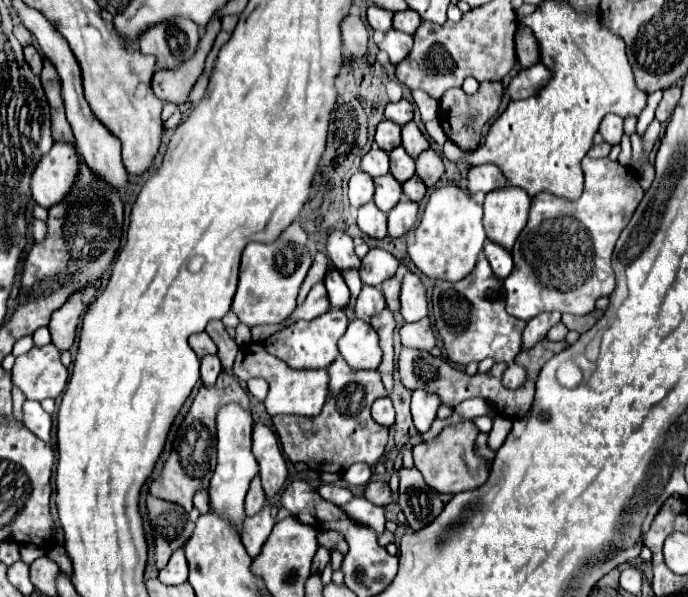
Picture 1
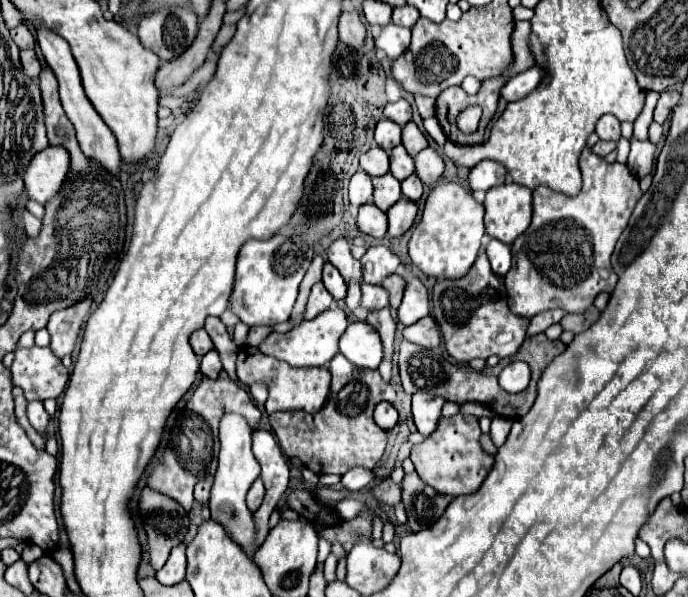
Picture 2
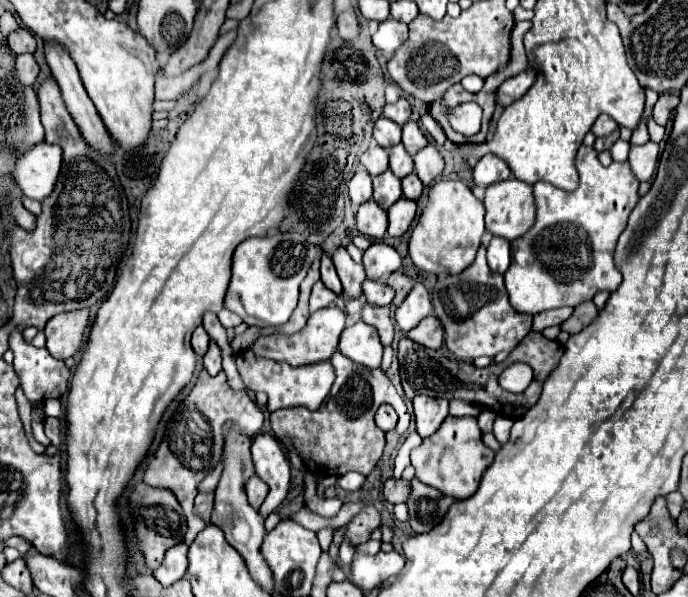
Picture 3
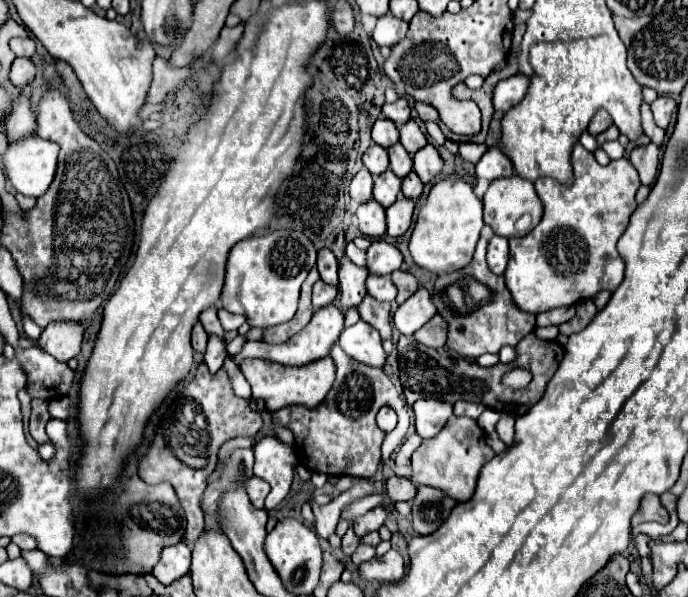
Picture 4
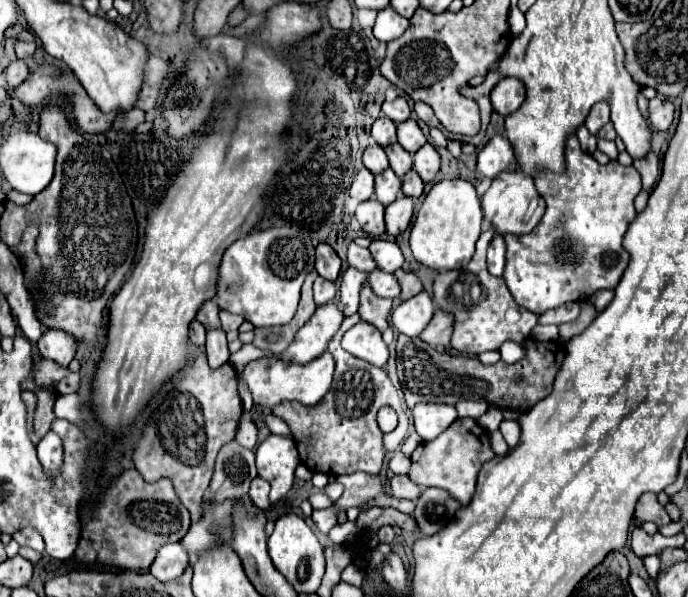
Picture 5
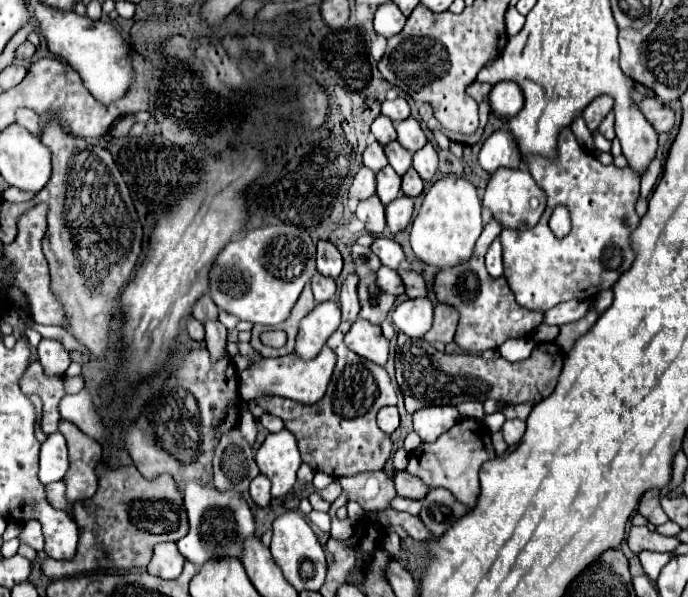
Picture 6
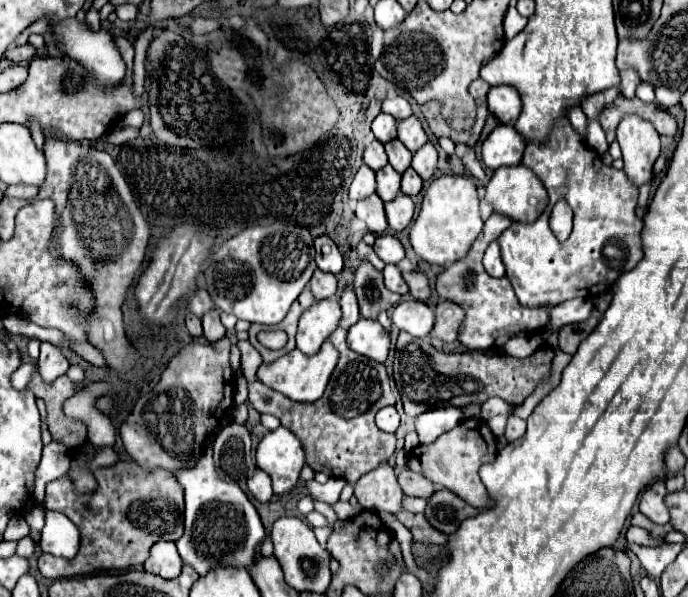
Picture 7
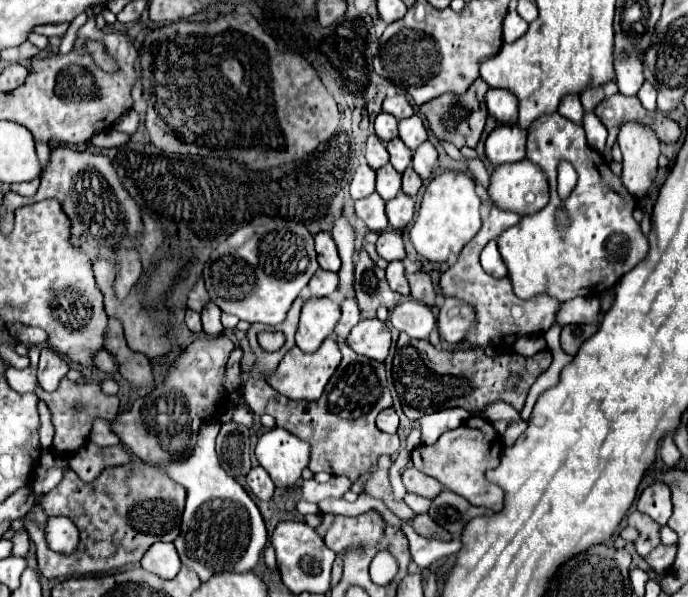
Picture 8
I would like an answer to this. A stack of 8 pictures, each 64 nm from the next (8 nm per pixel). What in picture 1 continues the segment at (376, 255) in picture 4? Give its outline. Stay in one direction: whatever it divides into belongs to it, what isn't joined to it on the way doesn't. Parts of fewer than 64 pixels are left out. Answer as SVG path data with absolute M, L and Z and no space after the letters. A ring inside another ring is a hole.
M370 248L370 252L362 258L360 278L364 284L378 286L396 274L398 264L400 262L390 252L386 252L382 248Z

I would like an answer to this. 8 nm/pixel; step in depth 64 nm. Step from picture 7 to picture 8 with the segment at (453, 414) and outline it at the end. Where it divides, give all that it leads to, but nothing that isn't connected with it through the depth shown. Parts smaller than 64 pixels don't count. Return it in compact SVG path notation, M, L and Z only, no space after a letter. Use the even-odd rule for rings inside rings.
M450 408L444 412L426 414L420 418L422 444L434 444L444 432L462 426L470 418L470 412L464 408Z

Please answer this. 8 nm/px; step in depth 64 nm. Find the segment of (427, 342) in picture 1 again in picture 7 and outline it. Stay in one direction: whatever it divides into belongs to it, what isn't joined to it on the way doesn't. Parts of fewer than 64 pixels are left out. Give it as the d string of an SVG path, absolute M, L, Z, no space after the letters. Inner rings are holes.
M442 300L436 306L436 324L432 328L430 336L436 336L444 342L454 342L458 340L458 330L466 318L466 312L458 306L452 304L450 300Z

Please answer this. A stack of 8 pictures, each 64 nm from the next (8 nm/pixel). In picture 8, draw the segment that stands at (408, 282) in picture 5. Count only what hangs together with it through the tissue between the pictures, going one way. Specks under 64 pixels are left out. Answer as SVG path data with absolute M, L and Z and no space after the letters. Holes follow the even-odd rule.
M416 272L408 276L410 282L410 290L412 290L412 298L418 302L424 302L426 306L434 306L436 304L436 290L432 284L432 278L426 272Z

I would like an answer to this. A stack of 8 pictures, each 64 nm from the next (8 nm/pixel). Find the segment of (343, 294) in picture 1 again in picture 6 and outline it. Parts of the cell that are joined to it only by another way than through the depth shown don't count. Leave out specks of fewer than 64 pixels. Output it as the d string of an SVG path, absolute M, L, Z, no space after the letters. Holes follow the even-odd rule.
M320 240L318 242L316 266L318 266L320 274L332 276L332 278L338 278L338 274L342 272L342 256L330 240Z

